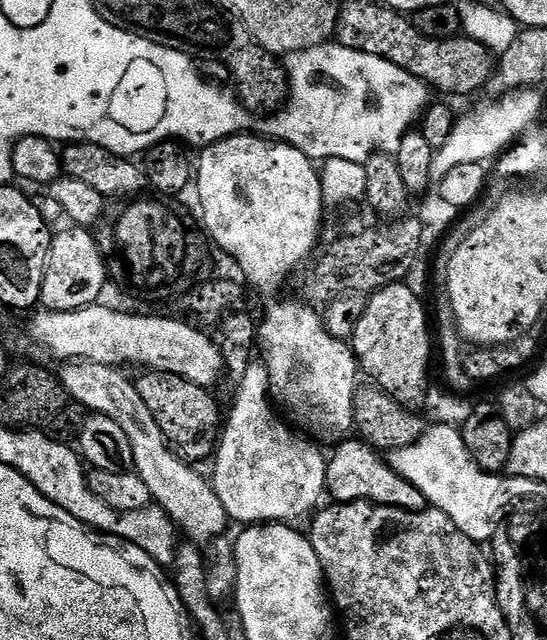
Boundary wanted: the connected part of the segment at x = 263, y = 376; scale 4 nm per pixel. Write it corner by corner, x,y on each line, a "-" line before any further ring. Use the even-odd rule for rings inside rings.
253,362
248,367
234,392
236,401
232,404
232,413
229,416
227,413
214,453
216,469
210,472
212,489
218,494
229,521
236,523
237,520
240,526
296,522
292,520
308,511
311,513
317,507
315,504
325,499
328,483
325,453
320,453
321,449
311,439
289,427
274,411
268,390
268,371
262,362

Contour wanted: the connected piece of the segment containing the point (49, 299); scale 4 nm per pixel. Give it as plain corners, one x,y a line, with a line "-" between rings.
68,226
65,232
56,232
52,238
52,245
48,251
48,261
44,271
44,281
42,282
42,294
40,304
49,312
73,312
79,308
84,308
87,304
97,303
104,292
104,283
109,283
108,266
104,263
104,255
100,253
100,246
97,237
92,237
93,233
86,228

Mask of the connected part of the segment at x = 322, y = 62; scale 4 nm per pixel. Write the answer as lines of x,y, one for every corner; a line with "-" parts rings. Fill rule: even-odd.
339,42
320,44
305,52
293,52
286,60
290,83
290,95
283,108
269,115
263,135
302,150
313,162
342,158
363,164
372,156
394,154
402,138
421,119
430,103
429,85
406,70
394,66
394,62
381,56
359,52

